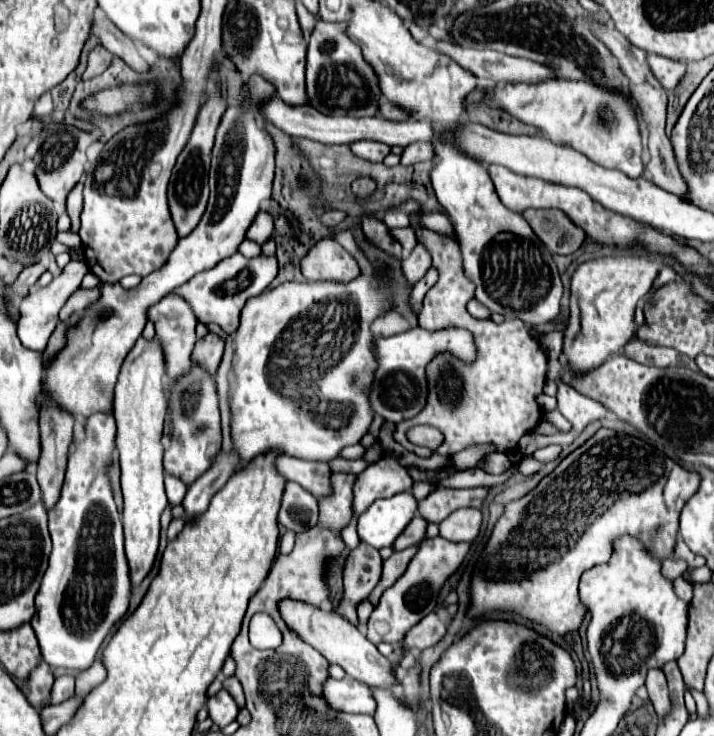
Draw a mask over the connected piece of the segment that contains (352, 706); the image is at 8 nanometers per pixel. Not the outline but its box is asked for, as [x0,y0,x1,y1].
[324,675,376,715]

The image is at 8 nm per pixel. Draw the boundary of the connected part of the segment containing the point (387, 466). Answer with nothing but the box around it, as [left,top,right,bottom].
[340,457,412,547]

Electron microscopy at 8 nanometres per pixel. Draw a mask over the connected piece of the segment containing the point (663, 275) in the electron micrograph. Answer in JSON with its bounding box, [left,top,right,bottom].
[652,265,676,291]

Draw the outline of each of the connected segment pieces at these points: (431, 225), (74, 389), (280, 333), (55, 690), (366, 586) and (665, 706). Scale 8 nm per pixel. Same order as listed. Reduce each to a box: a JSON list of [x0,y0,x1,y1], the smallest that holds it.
[[420,213,456,241],[38,75,276,417],[230,265,392,461],[50,675,74,705],[338,541,382,625],[644,669,670,717]]

